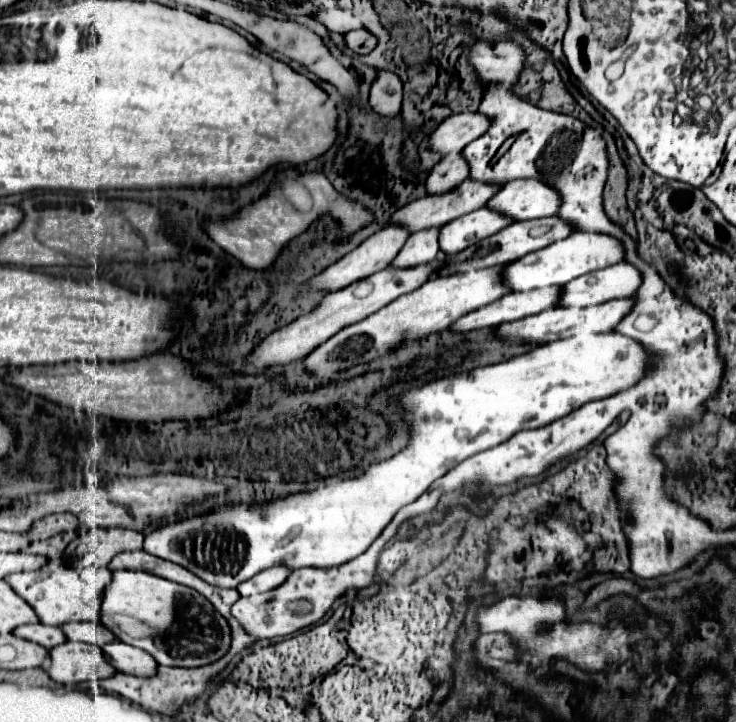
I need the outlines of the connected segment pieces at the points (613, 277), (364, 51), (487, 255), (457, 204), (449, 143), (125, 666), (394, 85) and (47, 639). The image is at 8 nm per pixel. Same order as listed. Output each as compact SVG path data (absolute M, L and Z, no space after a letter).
M622 261L566 283L560 289L556 307L588 307L610 299L630 297L638 289L640 281L640 273Z
M366 29L346 33L344 43L346 43L346 47L348 47L350 51L354 51L356 55L368 55L368 53L376 47L376 39L374 39Z
M554 217L518 221L518 223L512 223L512 225L504 227L502 231L478 241L476 245L470 245L468 249L460 251L460 253L454 253L454 255L446 257L442 267L436 271L436 277L448 277L448 275L488 269L488 267L496 267L496 265L506 265L506 263L512 263L512 261L516 261L516 259L520 259L520 257L524 257L532 251L544 249L546 245L552 245L554 241L560 241L570 233L572 233L572 229L568 229L568 225L560 225L560 221L556 221Z
M464 181L464 185L460 185L460 189L456 189L456 193L448 193L448 197L422 197L412 201L410 205L398 209L388 225L402 225L410 235L418 233L422 229L430 229L430 227L444 227L446 223L472 213L476 209L480 209L484 205L484 201L488 201L488 197L492 197L492 193L496 193L496 189L500 189L498 185L472 185L472 181Z
M480 113L452 115L452 117L444 119L438 125L438 129L430 135L428 149L432 153L440 153L442 157L452 151L460 153L460 149L464 149L464 145L468 145L470 141L480 137L480 133L484 133L484 129L488 129L488 119L480 117Z
M114 641L110 645L104 647L108 659L112 659L112 665L116 667L116 671L122 671L122 673L136 673L140 677L146 677L146 675L152 675L156 673L156 661L144 653L142 649L138 647L132 647L132 645L126 645L122 641Z
M380 73L370 89L368 109L378 117L396 117L402 103L402 85L394 73Z
M30 623L30 625L18 625L14 631L12 631L16 637L20 639L26 639L26 641L32 641L32 643L38 643L46 649L52 649L60 643L66 641L64 633L60 631L60 627L50 627L50 625L44 625L44 623Z

